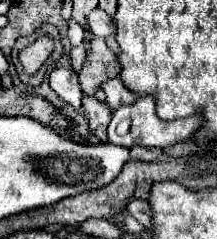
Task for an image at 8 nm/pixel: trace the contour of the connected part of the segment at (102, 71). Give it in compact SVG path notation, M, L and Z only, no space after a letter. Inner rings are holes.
M94 37L90 57L86 57L80 73L82 91L86 95L94 95L100 83L106 83L108 79L118 77L118 73L120 73L120 63L116 61L116 55L110 51L104 39Z

